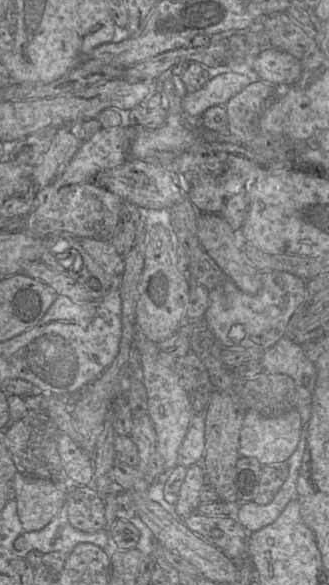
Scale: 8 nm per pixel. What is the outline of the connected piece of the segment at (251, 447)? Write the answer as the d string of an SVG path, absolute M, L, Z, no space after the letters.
M295 408L276 417L265 417L257 411L248 410L240 430L239 454L257 459L262 466L286 463L297 448L300 435L301 416Z

